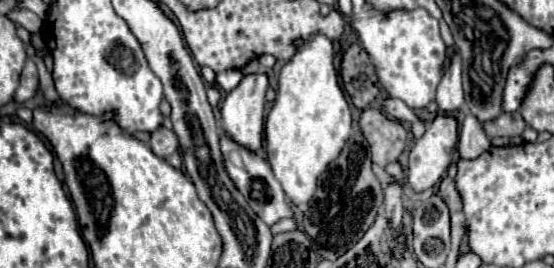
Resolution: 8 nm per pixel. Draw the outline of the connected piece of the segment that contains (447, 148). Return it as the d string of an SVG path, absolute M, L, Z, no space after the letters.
M437 114L425 134L415 140L409 152L407 182L413 190L433 188L451 164L457 146L457 120L451 114Z

